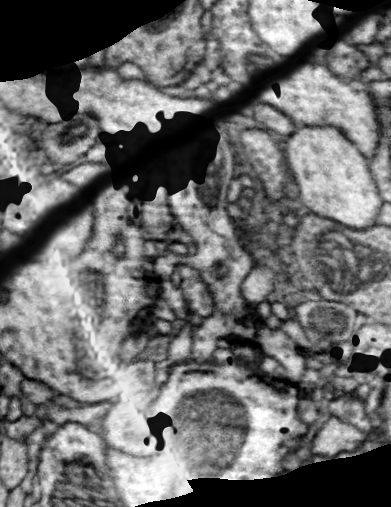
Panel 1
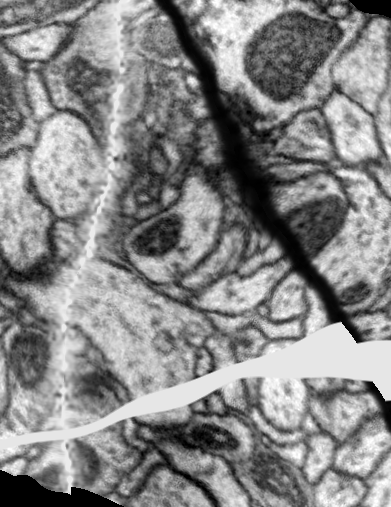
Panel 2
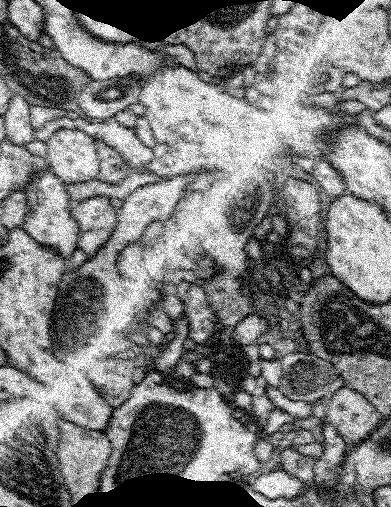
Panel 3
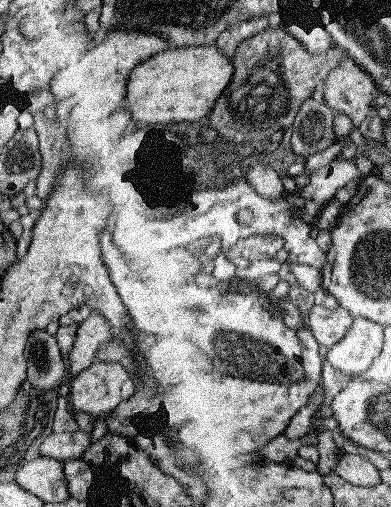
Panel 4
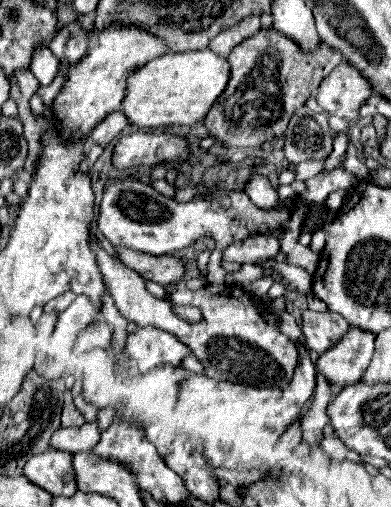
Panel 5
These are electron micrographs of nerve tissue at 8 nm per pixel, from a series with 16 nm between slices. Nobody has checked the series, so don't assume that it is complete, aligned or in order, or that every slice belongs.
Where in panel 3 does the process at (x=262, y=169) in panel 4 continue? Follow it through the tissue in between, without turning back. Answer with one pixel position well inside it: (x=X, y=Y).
(x=245, y=333)

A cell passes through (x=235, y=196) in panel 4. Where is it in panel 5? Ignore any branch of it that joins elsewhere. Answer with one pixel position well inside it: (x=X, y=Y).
(x=133, y=215)

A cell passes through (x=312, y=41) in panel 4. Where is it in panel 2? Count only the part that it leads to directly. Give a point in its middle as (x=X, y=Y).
(x=45, y=42)

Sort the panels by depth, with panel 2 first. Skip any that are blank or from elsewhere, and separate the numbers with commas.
2, 3, 5, 1, 4

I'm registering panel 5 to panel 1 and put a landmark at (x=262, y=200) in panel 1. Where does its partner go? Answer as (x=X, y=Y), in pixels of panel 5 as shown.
(x=180, y=163)

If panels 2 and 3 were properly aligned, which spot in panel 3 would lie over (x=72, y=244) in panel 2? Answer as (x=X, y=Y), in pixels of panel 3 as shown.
(x=322, y=177)

